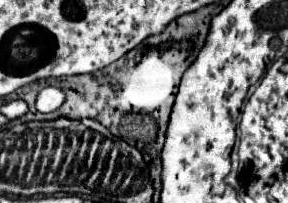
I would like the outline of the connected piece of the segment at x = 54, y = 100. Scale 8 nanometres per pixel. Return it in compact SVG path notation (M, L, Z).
M47 85L37 95L37 111L51 113L51 111L55 111L63 103L63 99L65 99L65 95L63 95L61 89L57 89L53 85Z

